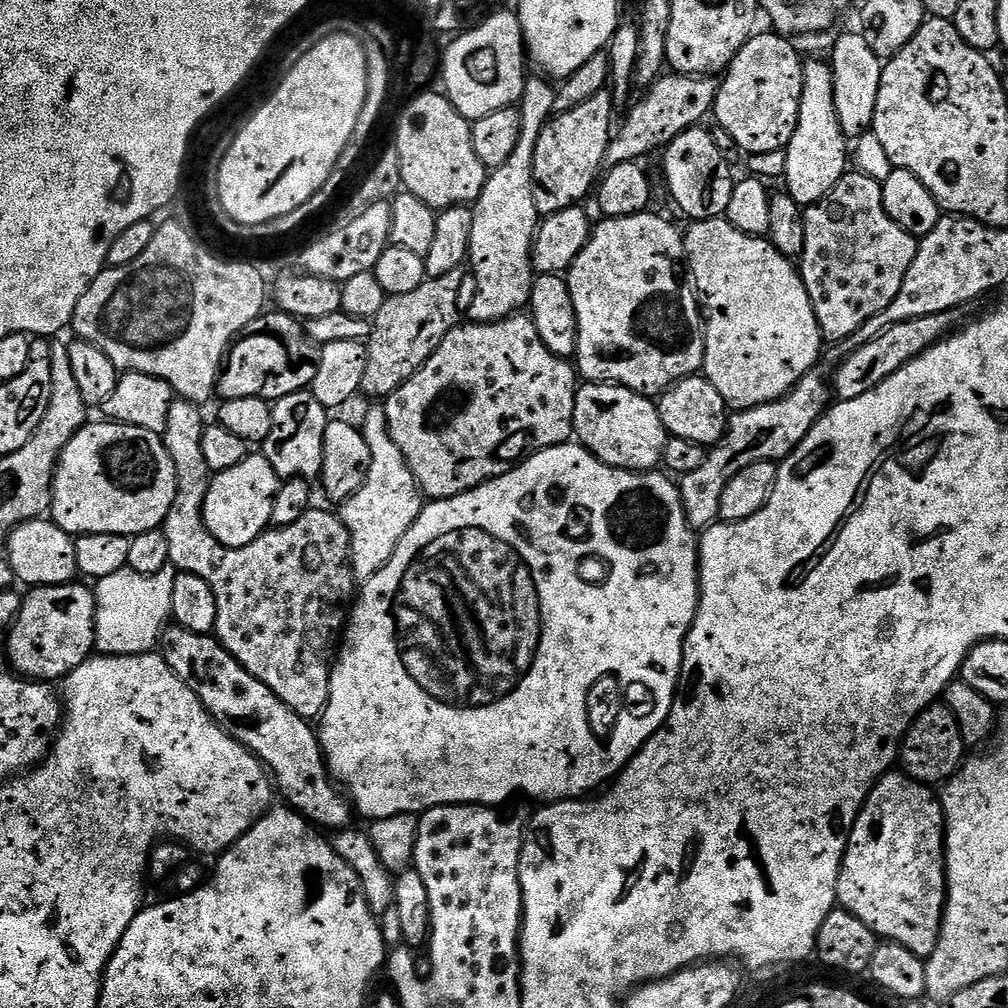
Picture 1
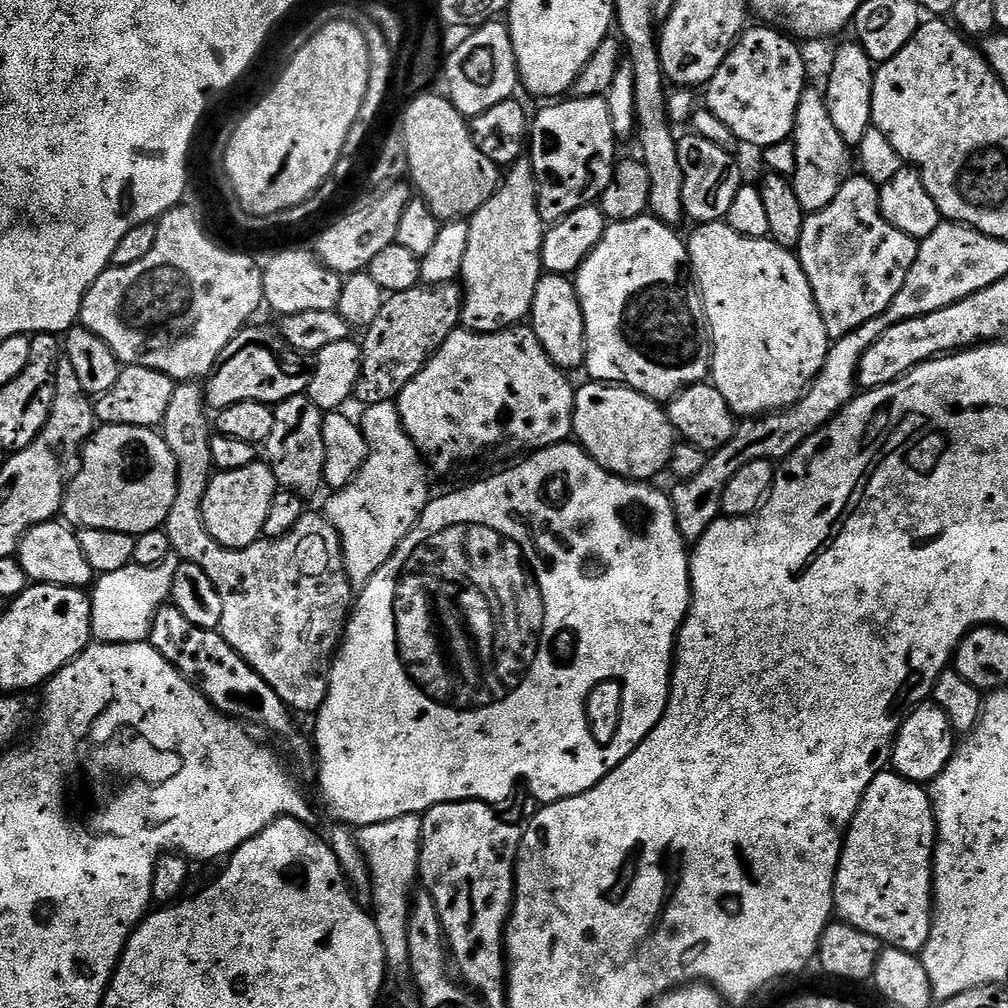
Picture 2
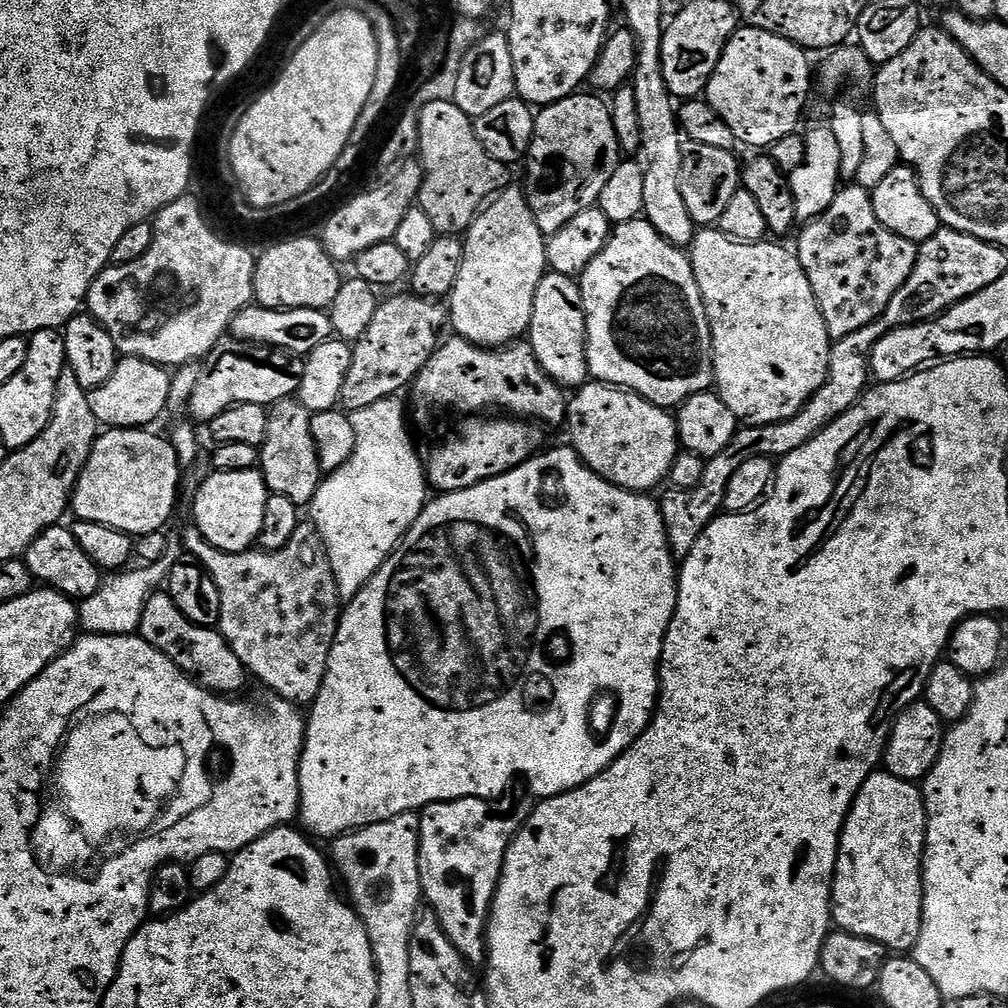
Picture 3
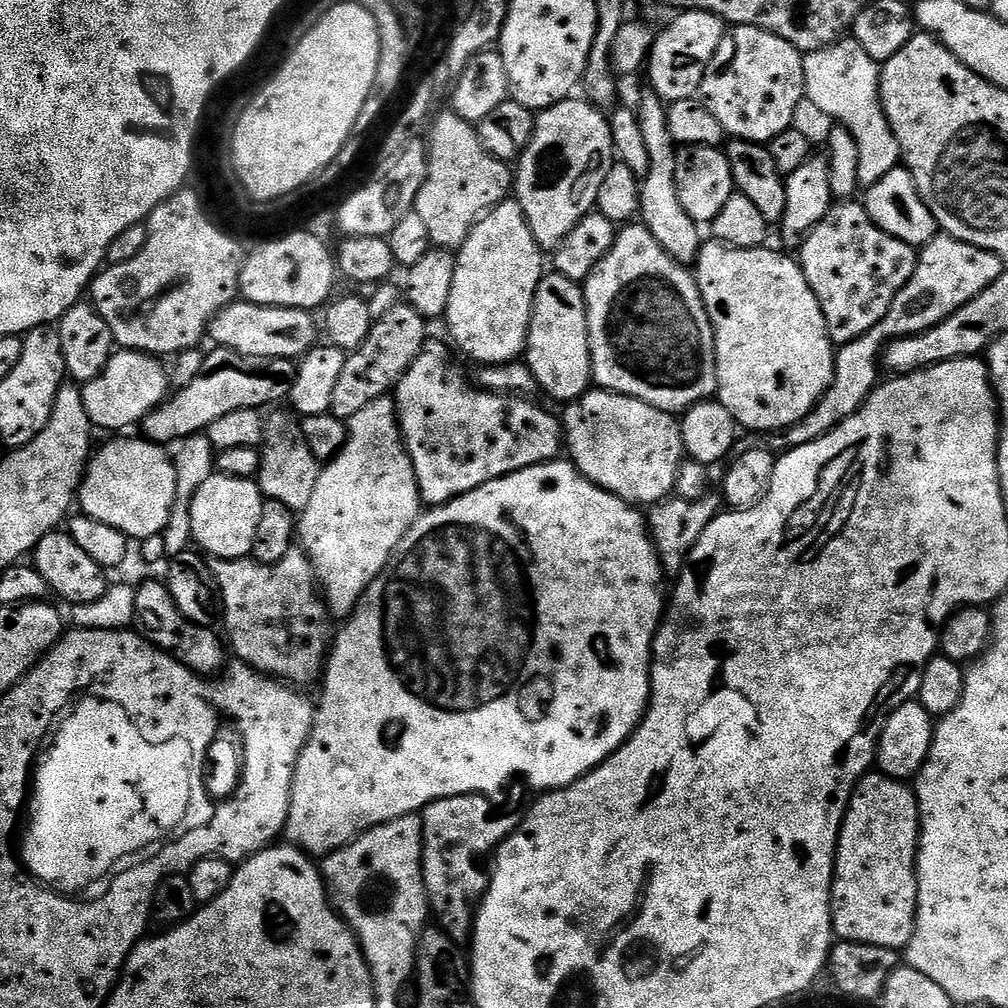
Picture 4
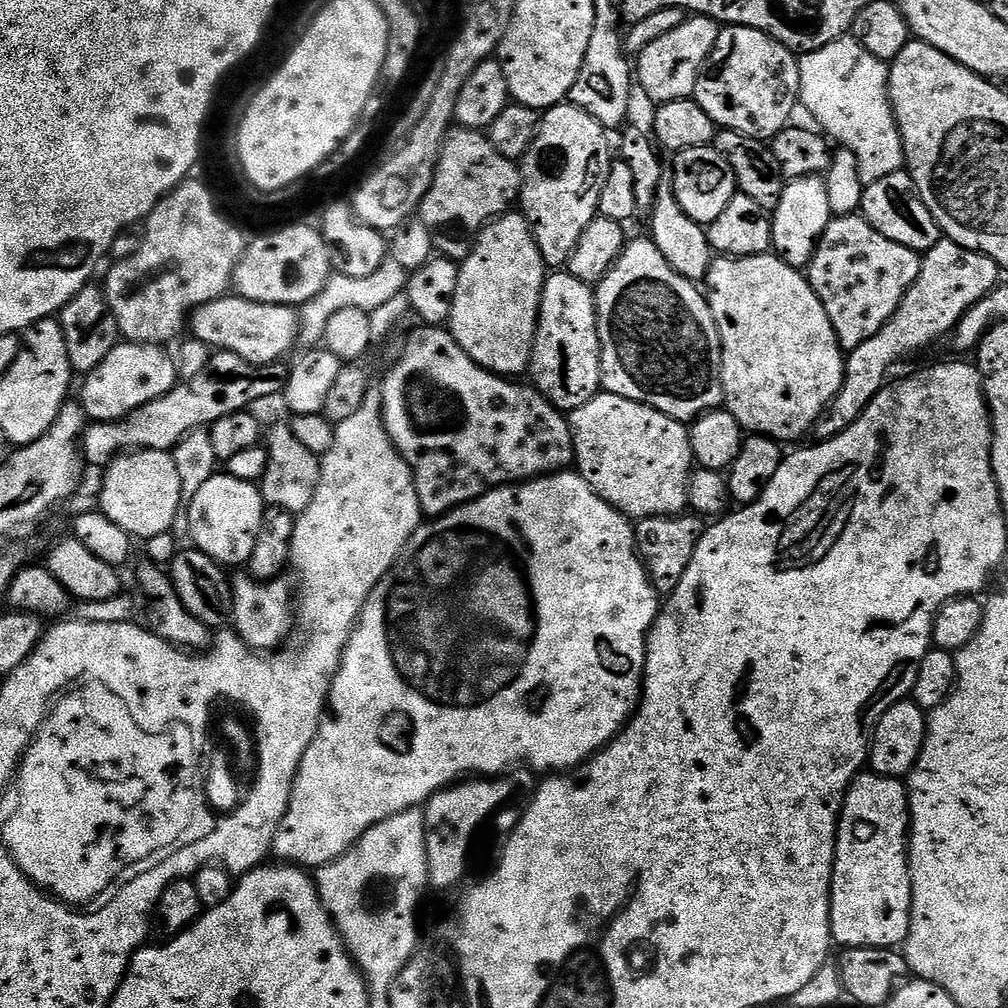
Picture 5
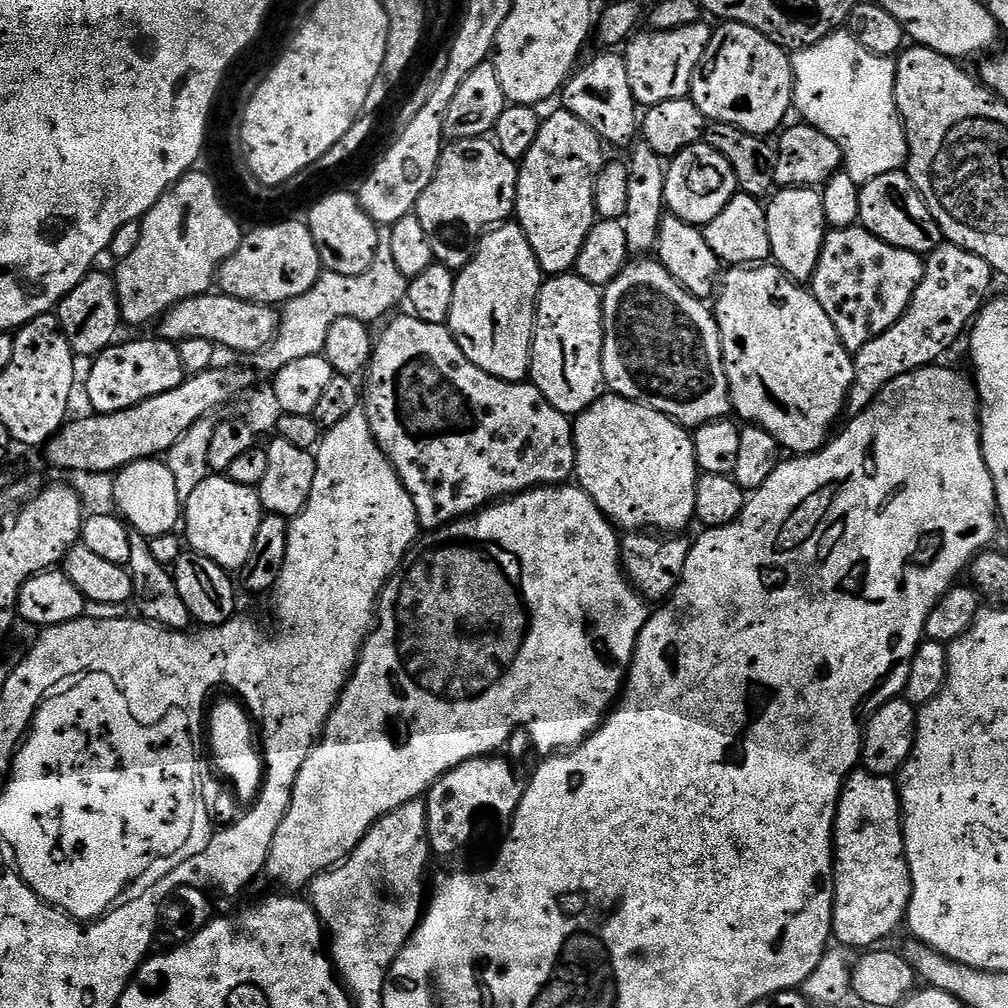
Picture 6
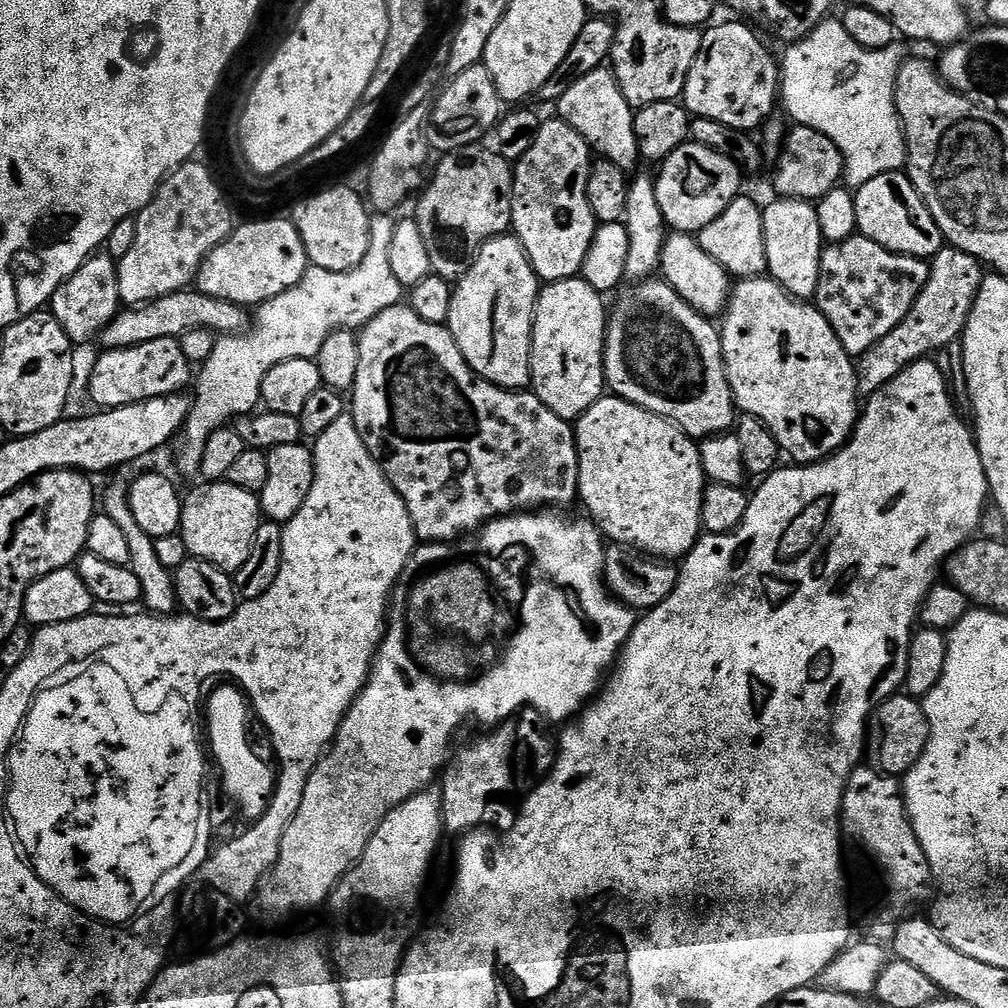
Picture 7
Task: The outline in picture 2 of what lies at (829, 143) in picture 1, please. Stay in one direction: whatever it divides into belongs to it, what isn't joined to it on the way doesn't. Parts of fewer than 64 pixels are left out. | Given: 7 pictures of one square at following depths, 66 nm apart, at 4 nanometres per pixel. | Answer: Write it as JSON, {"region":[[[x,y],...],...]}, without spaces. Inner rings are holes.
{"region":[[[812,86],[805,87],[802,98],[798,102],[796,130],[796,168],[790,177],[794,194],[798,194],[798,202],[802,202],[805,213],[821,212],[838,194],[845,179],[844,159],[850,152],[849,145],[842,142],[842,134],[838,134],[834,121],[828,113],[828,101],[823,91],[815,92]]]}

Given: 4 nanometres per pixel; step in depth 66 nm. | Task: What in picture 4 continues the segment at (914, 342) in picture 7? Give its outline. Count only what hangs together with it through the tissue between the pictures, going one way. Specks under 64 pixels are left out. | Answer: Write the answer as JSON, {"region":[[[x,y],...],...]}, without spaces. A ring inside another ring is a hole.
{"region":[[[937,234],[930,243],[919,249],[914,274],[910,282],[906,282],[906,286],[898,290],[898,298],[894,298],[886,318],[882,318],[878,326],[866,330],[862,338],[854,338],[854,342],[839,345],[832,385],[816,404],[816,409],[806,414],[802,422],[773,435],[771,447],[787,450],[806,446],[846,422],[846,418],[853,416],[881,383],[882,357],[889,344],[938,326],[946,318],[950,318],[954,310],[978,298],[978,294],[982,294],[982,290],[986,290],[986,286],[990,286],[990,282],[997,280],[1005,270],[1005,261],[990,250],[982,250],[970,242],[962,242],[947,234]]]}

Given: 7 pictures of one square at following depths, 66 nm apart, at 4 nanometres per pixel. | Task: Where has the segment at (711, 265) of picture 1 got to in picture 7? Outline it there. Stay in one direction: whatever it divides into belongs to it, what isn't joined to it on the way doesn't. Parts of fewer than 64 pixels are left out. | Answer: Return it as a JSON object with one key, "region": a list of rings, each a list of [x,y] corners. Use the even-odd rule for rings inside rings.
{"region":[[[767,275],[744,278],[728,297],[722,323],[718,331],[732,399],[743,415],[758,418],[772,431],[781,453],[789,452],[797,465],[814,464],[828,459],[852,439],[858,419],[856,364],[815,303],[797,300]]]}

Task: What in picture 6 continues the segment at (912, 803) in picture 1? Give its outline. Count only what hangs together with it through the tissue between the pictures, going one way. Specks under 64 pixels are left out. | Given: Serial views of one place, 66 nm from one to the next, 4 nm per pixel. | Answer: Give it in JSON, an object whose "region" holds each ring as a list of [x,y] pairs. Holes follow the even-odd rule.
{"region":[[[857,770],[844,783],[840,805],[836,807],[836,835],[834,837],[834,903],[832,931],[834,940],[848,948],[872,950],[906,920],[908,903],[912,898],[911,870],[904,850],[904,826],[900,806],[900,790],[891,775],[875,771]]]}

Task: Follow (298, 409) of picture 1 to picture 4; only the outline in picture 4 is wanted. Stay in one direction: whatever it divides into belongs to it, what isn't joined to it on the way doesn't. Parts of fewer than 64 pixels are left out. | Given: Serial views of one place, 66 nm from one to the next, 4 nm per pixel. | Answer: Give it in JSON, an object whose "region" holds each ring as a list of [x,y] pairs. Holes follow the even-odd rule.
{"region":[[[280,410],[269,411],[264,422],[264,442],[260,453],[258,483],[261,492],[267,499],[283,502],[285,506],[290,506],[292,512],[299,514],[304,511],[306,506],[310,506],[310,498],[314,498],[314,486],[318,486],[322,464],[321,461],[314,458],[314,450],[310,450],[310,446],[302,434],[301,417],[291,410],[276,411]]]}

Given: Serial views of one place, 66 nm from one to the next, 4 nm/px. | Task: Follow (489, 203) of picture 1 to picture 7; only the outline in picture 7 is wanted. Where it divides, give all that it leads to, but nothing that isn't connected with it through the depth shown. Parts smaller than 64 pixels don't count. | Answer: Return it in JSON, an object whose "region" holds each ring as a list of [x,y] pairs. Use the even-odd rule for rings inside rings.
{"region":[[[505,234],[503,236],[495,236],[492,240],[488,240],[480,248],[479,254],[476,255],[476,261],[470,266],[470,270],[463,278],[453,287],[452,301],[450,302],[450,314],[448,315],[447,328],[452,331],[452,337],[458,342],[458,350],[462,350],[462,354],[466,358],[466,362],[471,366],[472,371],[483,380],[488,380],[492,384],[497,384],[499,388],[511,388],[513,390],[524,390],[531,385],[532,382],[532,317],[536,315],[536,297],[540,295],[542,287],[541,281],[536,275],[536,271],[532,268],[532,263],[528,260],[526,250],[522,246],[522,242],[515,234]]]}

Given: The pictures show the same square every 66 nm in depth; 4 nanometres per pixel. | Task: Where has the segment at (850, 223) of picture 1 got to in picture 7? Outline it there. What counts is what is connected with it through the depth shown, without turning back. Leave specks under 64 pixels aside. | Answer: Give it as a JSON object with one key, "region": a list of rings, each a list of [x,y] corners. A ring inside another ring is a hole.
{"region":[[[857,234],[841,244],[825,247],[814,303],[826,322],[830,322],[838,342],[842,342],[849,356],[858,358],[870,350],[870,346],[886,338],[886,334],[910,314],[910,306],[914,306],[918,294],[922,294],[929,275],[930,268],[925,261],[891,252]]]}

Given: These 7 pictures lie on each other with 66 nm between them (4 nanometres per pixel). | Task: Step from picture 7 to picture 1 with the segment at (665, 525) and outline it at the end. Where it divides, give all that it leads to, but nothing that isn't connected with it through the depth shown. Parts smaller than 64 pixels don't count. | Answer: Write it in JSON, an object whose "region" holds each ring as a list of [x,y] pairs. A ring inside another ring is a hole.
{"region":[[[588,382],[577,387],[574,426],[575,439],[589,452],[593,452],[599,460],[610,466],[625,468],[631,472],[647,472],[655,469],[664,459],[664,447],[670,438],[664,429],[659,407],[649,397],[611,382]]]}

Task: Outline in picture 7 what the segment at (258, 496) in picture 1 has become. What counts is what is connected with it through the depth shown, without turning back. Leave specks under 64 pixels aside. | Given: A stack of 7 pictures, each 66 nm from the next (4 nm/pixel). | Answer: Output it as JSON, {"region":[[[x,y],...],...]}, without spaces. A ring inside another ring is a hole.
{"region":[[[204,482],[199,486],[201,488],[183,497],[178,535],[186,542],[189,557],[205,560],[223,572],[235,574],[242,562],[246,562],[250,546],[254,546],[254,534],[262,522],[257,493],[227,482]]]}

